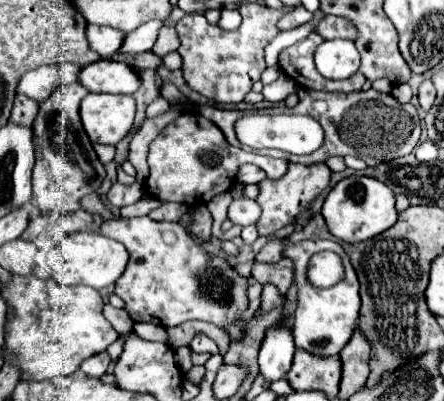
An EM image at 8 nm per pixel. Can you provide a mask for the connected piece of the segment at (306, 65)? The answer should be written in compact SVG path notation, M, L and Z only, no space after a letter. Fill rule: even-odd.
M309 34L305 40L285 48L279 56L279 66L287 76L291 76L301 87L313 88L313 90L325 92L355 92L361 90L365 84L365 76L361 72L355 72L355 76L347 80L325 80L315 64L313 64L313 52L323 42L321 36Z

